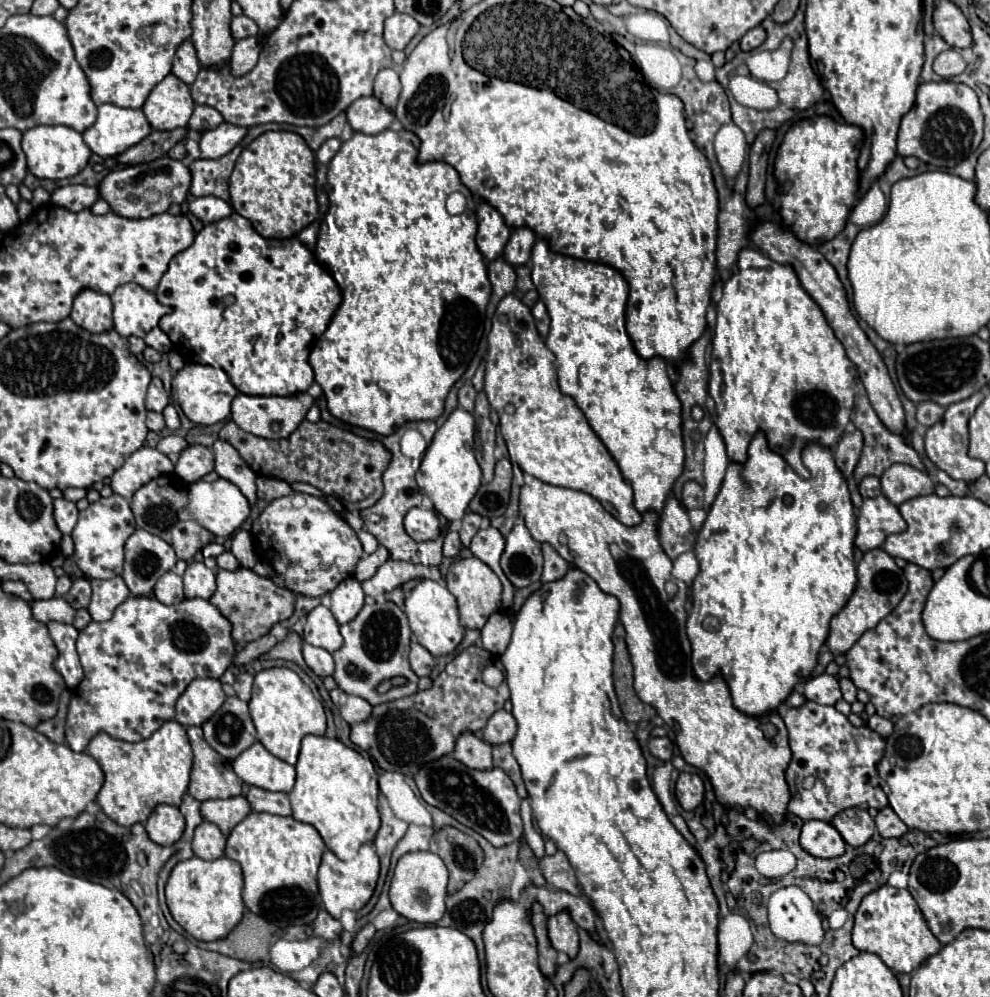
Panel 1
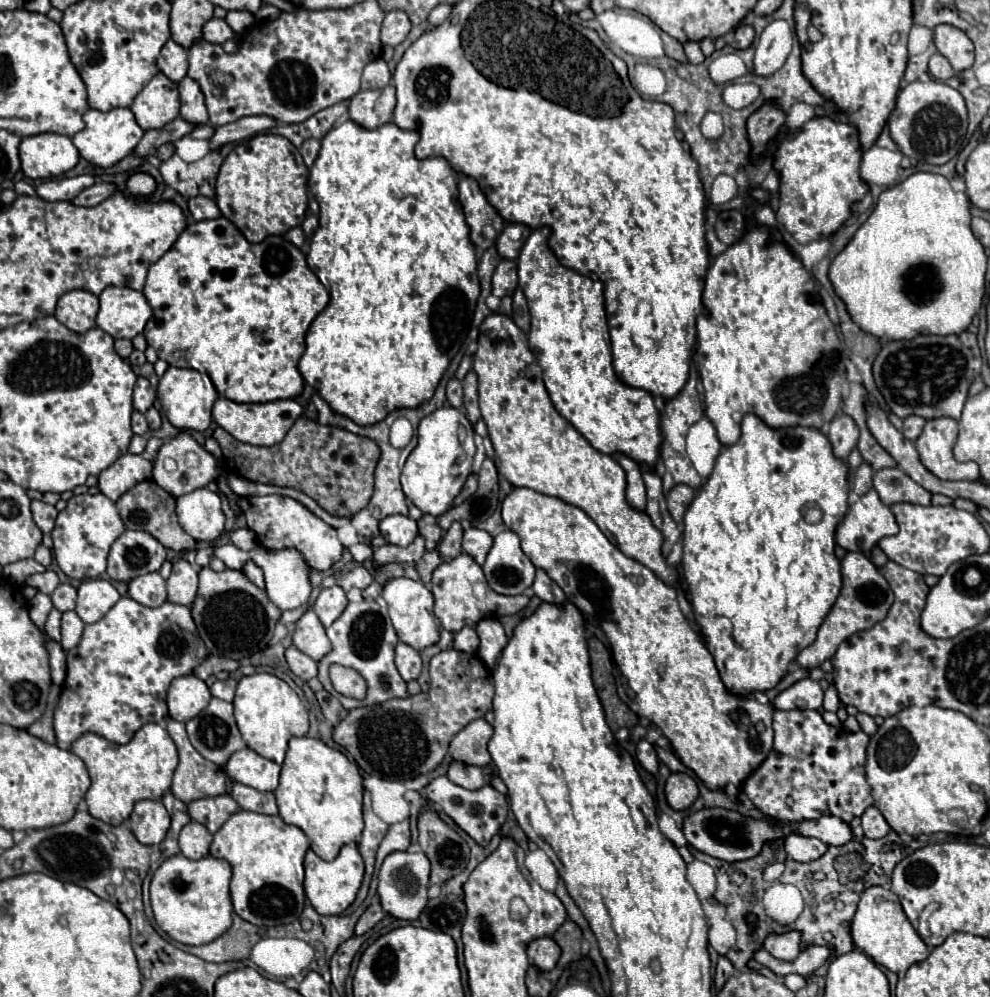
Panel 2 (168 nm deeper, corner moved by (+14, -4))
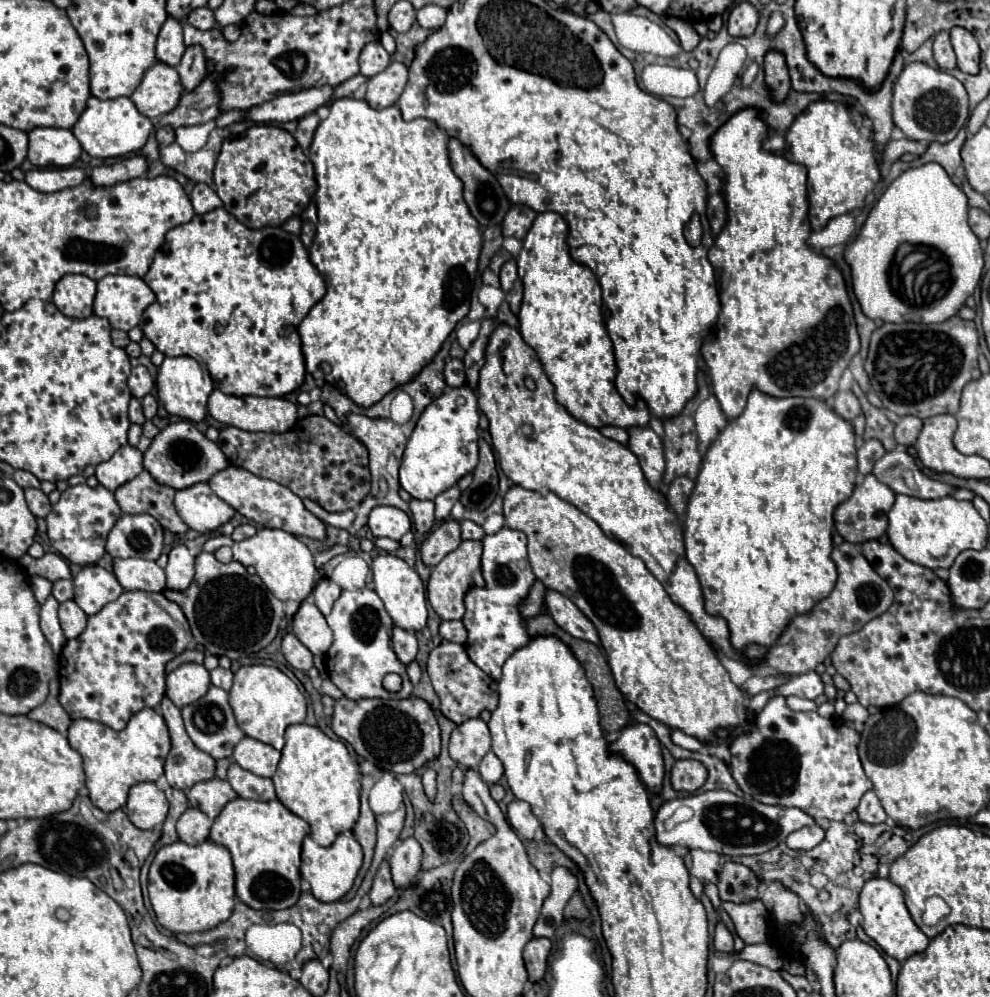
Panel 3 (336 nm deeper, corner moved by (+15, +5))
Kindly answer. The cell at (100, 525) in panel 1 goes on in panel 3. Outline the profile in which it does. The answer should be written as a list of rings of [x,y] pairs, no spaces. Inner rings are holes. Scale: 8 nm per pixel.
[[[76,485],[68,487],[60,501],[52,507],[52,511],[46,517],[48,523],[48,539],[52,547],[70,563],[74,565],[94,565],[102,559],[106,537],[112,529],[112,525],[120,519],[122,511],[114,499],[114,493],[106,487],[88,487],[88,485]]]

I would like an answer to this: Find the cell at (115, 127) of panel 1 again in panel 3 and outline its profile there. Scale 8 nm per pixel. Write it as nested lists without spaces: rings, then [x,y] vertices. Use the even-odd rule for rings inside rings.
[[[90,97],[84,113],[72,127],[72,133],[80,141],[82,149],[90,157],[102,157],[102,159],[122,157],[122,155],[142,149],[150,131],[152,131],[152,121],[148,117],[144,117],[128,97],[106,99],[106,101]]]

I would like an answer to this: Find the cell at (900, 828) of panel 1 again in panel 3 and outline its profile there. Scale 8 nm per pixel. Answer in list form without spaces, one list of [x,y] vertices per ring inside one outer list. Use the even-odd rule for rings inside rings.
[[[874,791],[864,793],[856,813],[858,813],[860,821],[864,821],[864,823],[884,823],[886,821],[886,811],[882,809],[880,799],[876,797]]]

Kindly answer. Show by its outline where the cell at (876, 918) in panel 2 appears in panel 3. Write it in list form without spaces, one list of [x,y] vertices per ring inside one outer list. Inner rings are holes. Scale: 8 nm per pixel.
[[[874,877],[874,879],[866,881],[866,885],[860,891],[860,913],[864,917],[862,927],[864,927],[866,935],[872,941],[876,941],[884,953],[898,959],[900,963],[904,963],[908,957],[912,957],[916,953],[922,953],[930,943],[930,939],[912,921],[912,917],[904,905],[900,887],[894,885],[890,879]]]

